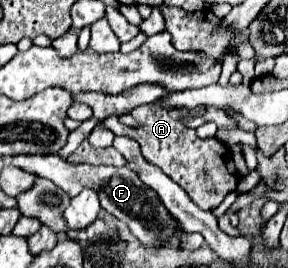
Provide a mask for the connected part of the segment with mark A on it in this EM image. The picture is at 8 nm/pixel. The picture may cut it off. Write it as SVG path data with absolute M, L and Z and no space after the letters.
M157 100L153 104L137 106L133 110L133 118L139 122L137 128L123 126L113 116L107 118L103 124L109 130L113 130L113 134L117 134L117 136L121 134L121 136L129 136L129 138L137 140L147 162L159 166L165 174L169 174L171 180L175 180L199 208L213 210L221 204L221 200L225 198L227 192L235 190L237 170L235 170L233 158L231 158L231 152L223 142L219 142L217 138L203 140L195 134L194 129L189 129L183 124L185 118L205 114L205 110L207 110L205 106L197 106L197 108L161 108L159 100Z

